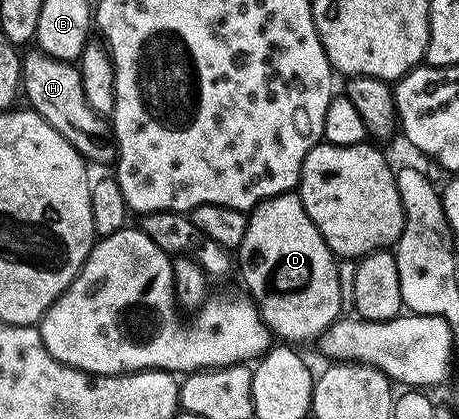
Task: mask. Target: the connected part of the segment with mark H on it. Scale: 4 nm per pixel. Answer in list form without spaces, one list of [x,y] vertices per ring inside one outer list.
[[[40,51],[25,53],[21,62],[21,85],[28,108],[37,112],[59,134],[69,141],[84,142],[86,160],[107,161],[114,158],[115,149],[111,142],[111,125],[102,114],[93,109],[84,94],[84,85],[76,64],[60,61]]]

